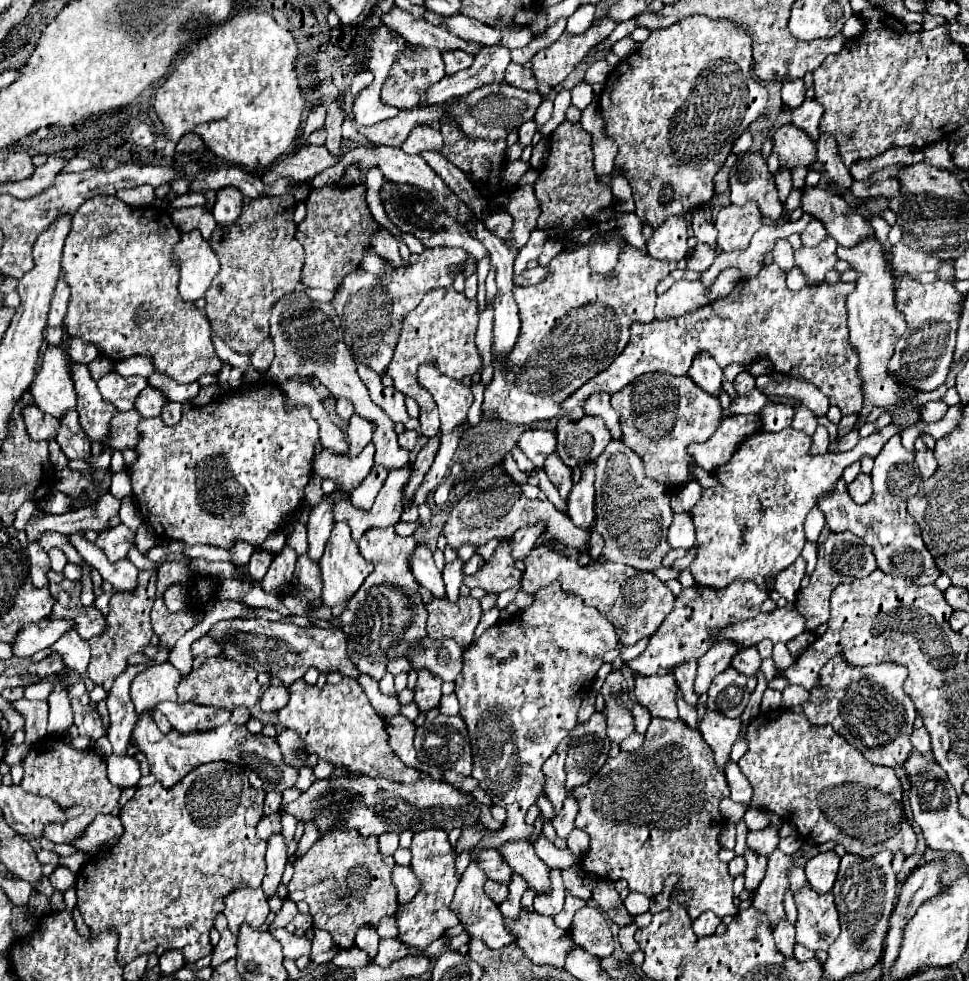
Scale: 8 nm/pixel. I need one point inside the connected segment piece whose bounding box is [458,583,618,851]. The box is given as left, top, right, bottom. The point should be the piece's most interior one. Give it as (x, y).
(523, 681)

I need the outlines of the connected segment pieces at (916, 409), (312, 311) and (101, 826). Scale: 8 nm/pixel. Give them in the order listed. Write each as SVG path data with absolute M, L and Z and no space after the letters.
M868 239L858 247L844 249L838 247L838 257L846 259L852 269L858 271L858 281L854 293L848 297L848 329L850 329L850 345L858 355L858 377L862 381L863 406L858 414L854 428L840 441L838 451L848 451L860 441L859 430L874 407L882 407L892 413L892 425L900 431L906 431L914 423L920 423L920 411L928 401L940 401L947 390L945 384L934 391L918 391L910 385L902 385L896 375L888 373L888 359L894 353L896 341L906 333L904 315L900 315L894 307L894 281L890 269L886 267L882 245L876 239Z
M296 289L296 293L286 295L286 299L280 299L274 305L274 311L270 313L270 337L276 347L274 361L266 373L266 379L270 383L280 383L282 379L288 379L294 375L316 377L336 401L348 399L354 405L356 415L376 425L374 435L372 435L372 443L376 447L374 467L384 467L386 471L394 471L394 469L404 469L410 465L408 451L398 445L394 421L378 405L372 403L366 385L358 377L354 357L350 355L344 343L340 319L338 315L334 315L334 309L330 303L310 301L302 289Z
M98 815L94 819L94 823L88 827L86 835L82 839L78 839L78 843L74 843L76 849L80 849L82 853L94 853L98 849L100 843L104 841L112 841L116 837L124 835L124 825L120 821L118 815Z

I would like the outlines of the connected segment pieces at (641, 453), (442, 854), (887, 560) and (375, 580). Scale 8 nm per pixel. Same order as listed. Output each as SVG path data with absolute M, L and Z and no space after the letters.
M642 375L642 379L634 379L630 387L624 387L618 395L612 395L612 407L620 415L622 443L626 443L644 463L644 473L648 479L658 481L670 491L684 487L692 481L692 465L694 457L688 453L688 445L708 441L722 423L722 405L712 395L706 395L688 375Z
M430 829L416 833L410 845L412 851L412 871L420 881L420 891L408 903L402 903L396 911L396 925L398 925L398 939L418 951L424 951L432 941L442 937L450 927L458 925L460 919L452 911L454 891L460 883L460 875L454 865L454 847L448 841L446 831Z
M900 435L890 437L878 457L874 459L874 469L872 469L872 483L874 483L874 493L868 503L858 505L850 499L847 485L844 479L836 483L836 489L824 497L820 497L818 507L826 517L826 525L832 531L852 531L858 535L872 551L878 561L878 567L892 577L906 577L914 585L932 585L938 577L940 571L928 553L920 529L916 521L908 515L906 511L906 501L918 491L920 485L920 475L918 467L914 463L914 453L906 451L900 443Z
M394 527L372 529L358 543L360 555L374 565L374 571L366 577L362 587L348 601L346 609L338 615L346 635L346 651L350 663L374 679L386 675L386 665L390 659L398 657L400 647L406 655L426 637L426 605L420 595L418 581L410 571L410 559L416 551L414 537L398 537Z

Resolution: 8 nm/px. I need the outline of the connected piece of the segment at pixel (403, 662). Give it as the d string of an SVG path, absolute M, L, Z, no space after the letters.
M408 657L394 659L394 661L390 661L390 667L388 667L388 671L390 671L392 675L398 675L398 673L404 673L404 671L410 671L410 669L412 669L412 663L410 663Z

